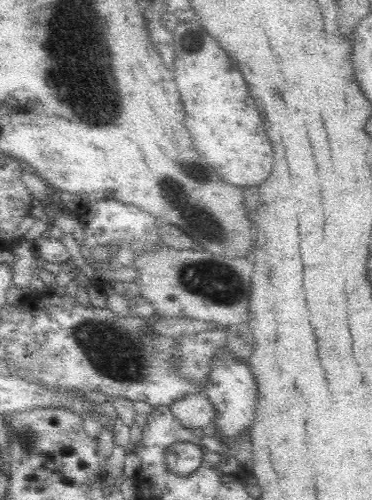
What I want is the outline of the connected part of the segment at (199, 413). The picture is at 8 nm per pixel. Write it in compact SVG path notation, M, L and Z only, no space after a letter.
M204 393L186 395L169 407L176 420L187 429L204 429L216 419L214 406Z

